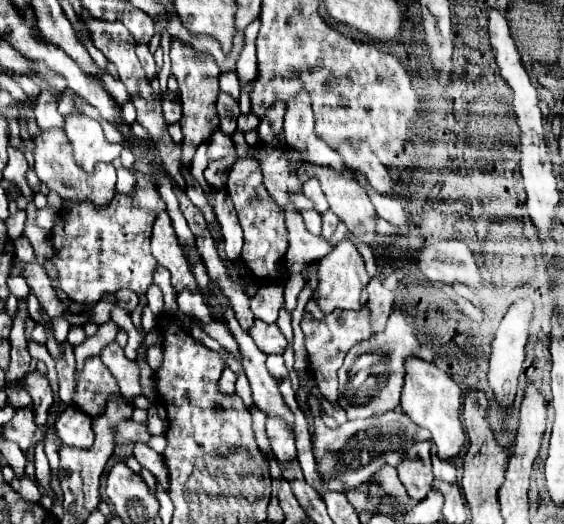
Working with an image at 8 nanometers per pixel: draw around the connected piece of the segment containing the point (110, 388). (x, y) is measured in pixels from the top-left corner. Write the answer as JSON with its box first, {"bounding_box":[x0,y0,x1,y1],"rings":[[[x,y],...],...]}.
{"bounding_box":[72,357,122,417],"rings":[[[88,357],[84,361],[84,369],[76,371],[76,389],[72,403],[84,409],[86,415],[98,417],[100,413],[104,413],[110,399],[120,397],[122,393],[118,389],[118,383],[108,367],[100,361],[100,357]]]}

